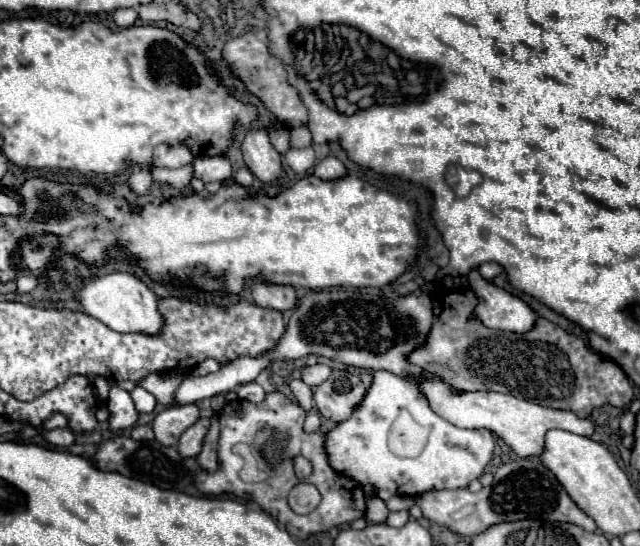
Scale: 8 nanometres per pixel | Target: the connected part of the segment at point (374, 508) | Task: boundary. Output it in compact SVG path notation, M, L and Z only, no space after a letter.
M367 496L367 520L381 522L383 520L383 500L377 496Z

